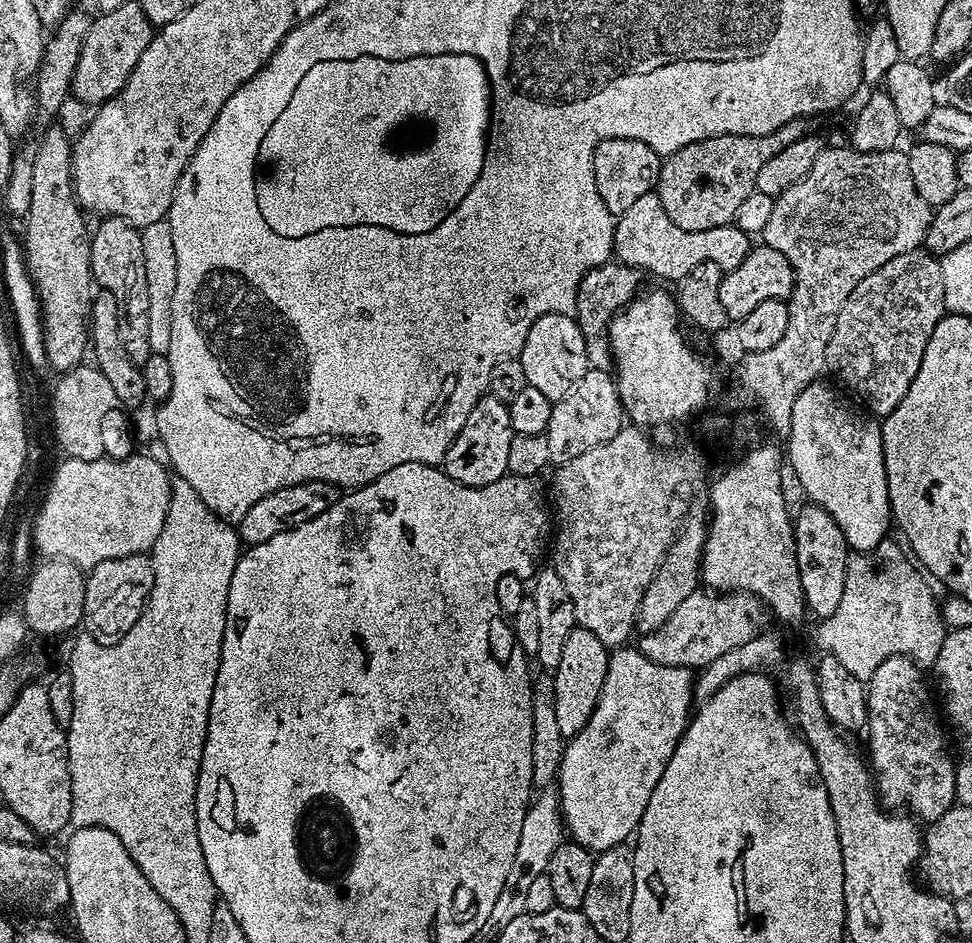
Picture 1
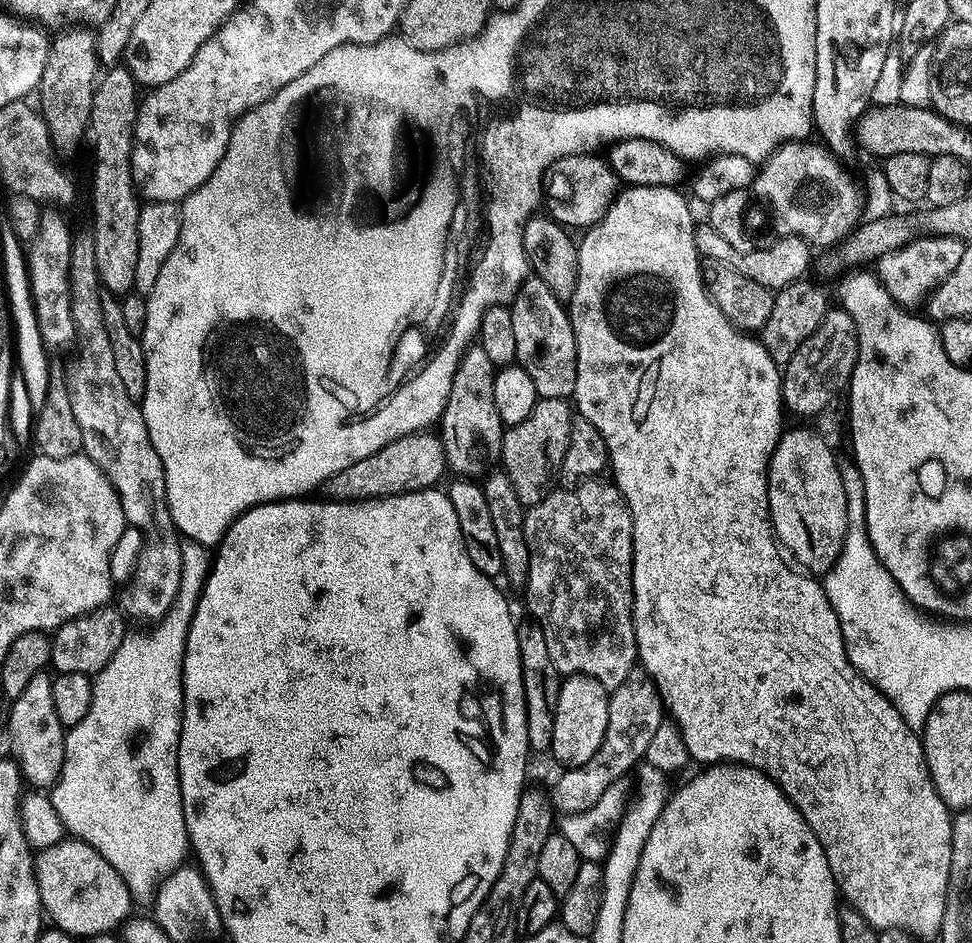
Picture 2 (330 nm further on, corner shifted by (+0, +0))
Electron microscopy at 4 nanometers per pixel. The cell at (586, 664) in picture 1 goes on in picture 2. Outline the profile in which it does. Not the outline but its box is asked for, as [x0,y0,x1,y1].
[550,674,609,769]

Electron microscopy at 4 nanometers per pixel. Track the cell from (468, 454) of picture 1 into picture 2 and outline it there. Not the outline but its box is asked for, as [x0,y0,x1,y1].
[442,342,506,474]

